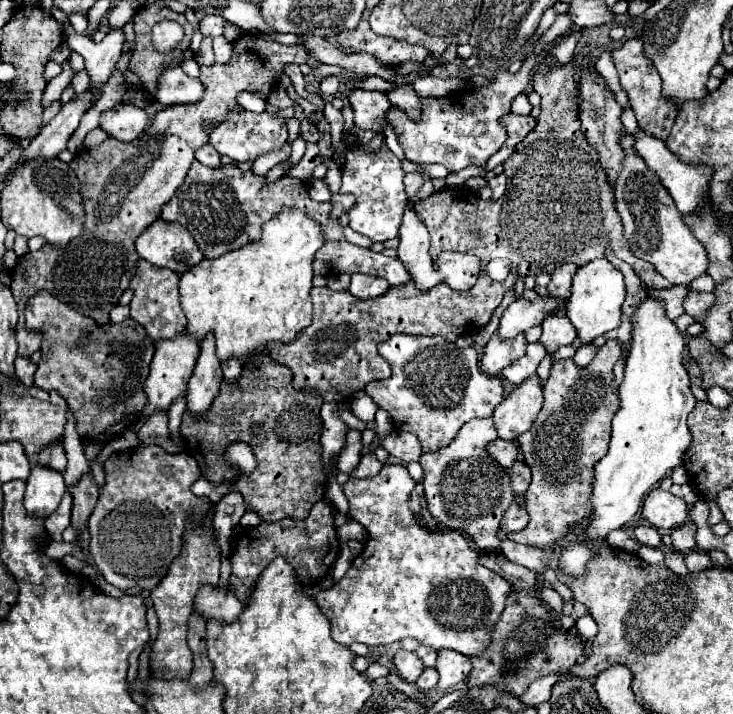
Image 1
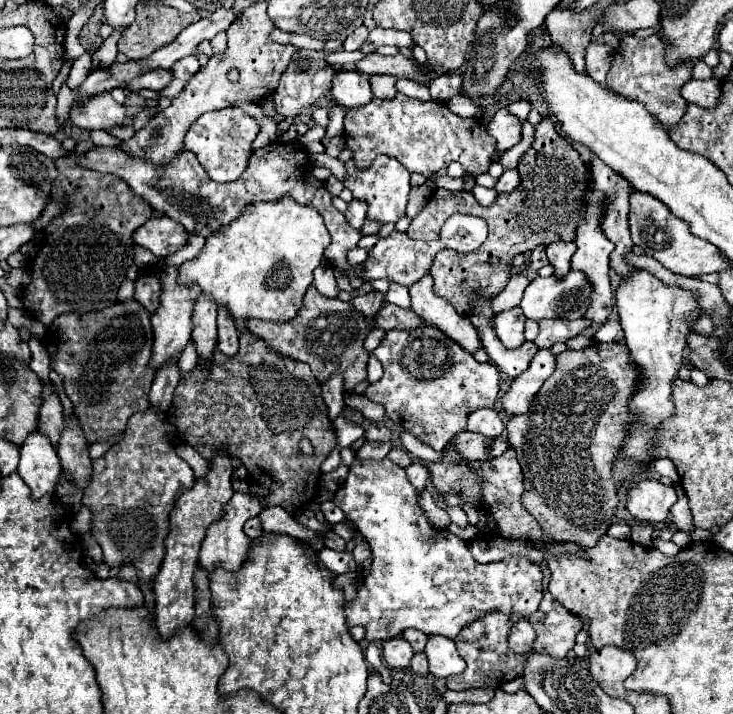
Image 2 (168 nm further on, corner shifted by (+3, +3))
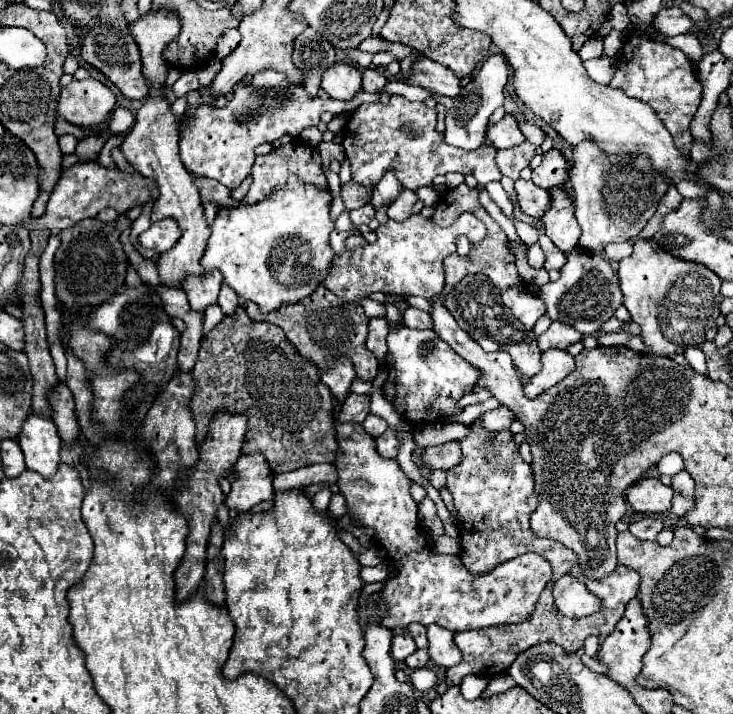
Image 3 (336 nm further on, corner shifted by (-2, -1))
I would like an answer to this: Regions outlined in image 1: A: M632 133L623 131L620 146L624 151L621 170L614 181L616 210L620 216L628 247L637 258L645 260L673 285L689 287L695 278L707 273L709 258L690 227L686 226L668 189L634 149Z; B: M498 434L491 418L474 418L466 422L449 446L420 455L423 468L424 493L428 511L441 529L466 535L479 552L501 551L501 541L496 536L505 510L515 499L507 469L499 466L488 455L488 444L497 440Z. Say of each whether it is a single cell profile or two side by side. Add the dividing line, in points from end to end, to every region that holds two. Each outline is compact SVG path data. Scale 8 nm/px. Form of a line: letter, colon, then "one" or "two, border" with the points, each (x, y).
A: one
B: one

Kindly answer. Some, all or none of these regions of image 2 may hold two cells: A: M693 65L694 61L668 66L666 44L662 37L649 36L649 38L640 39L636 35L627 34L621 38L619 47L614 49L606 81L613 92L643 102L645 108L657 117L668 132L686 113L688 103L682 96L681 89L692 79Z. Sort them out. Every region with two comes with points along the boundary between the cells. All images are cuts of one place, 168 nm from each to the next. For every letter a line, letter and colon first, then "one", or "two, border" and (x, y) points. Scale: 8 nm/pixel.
A: one

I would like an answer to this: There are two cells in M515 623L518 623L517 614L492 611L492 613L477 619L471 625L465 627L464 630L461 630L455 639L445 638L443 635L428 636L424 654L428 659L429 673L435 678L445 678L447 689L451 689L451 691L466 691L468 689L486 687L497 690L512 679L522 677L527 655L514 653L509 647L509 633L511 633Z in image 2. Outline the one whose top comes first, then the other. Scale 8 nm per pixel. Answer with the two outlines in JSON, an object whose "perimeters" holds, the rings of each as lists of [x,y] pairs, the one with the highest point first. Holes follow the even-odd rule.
{"perimeters":[[[[492,611],[481,619],[464,628],[454,639],[457,652],[465,660],[465,669],[458,674],[445,678],[447,689],[451,691],[466,691],[474,688],[490,687],[497,690],[502,685],[523,676],[526,654],[514,653],[509,647],[509,633],[518,623],[517,614],[506,614]]],[[[443,635],[428,636],[424,654],[428,659],[429,673],[435,678],[448,678],[461,673],[466,666],[465,660],[457,652],[454,639]]]]}

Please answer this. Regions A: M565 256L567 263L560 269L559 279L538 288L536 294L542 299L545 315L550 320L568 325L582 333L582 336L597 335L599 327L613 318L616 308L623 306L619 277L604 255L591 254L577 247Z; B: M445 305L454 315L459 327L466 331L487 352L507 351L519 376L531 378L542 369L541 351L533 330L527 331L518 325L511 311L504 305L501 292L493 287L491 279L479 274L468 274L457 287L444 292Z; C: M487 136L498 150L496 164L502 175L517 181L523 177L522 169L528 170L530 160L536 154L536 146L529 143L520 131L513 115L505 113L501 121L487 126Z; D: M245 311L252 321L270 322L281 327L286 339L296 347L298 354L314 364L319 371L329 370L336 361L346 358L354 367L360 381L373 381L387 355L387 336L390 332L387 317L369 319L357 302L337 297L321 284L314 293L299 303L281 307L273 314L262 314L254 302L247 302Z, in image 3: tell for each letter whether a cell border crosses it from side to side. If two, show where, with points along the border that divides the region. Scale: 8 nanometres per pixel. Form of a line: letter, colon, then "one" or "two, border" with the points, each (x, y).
A: one
B: one
C: two, border (526, 141), (524, 140), (520, 144), (499, 150)
D: two, border (369, 319), (366, 327), (365, 346), (381, 363)

